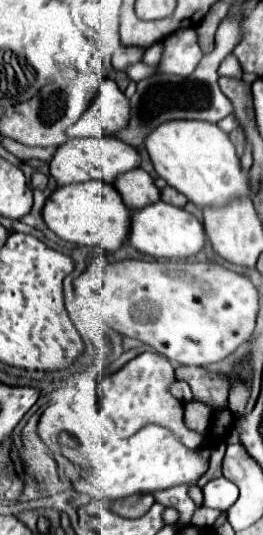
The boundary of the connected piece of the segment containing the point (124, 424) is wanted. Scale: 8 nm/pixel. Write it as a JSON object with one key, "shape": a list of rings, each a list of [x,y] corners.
{"shape":[[[146,351],[146,353],[138,355],[136,359],[126,363],[120,371],[106,377],[102,381],[102,391],[104,391],[102,407],[114,419],[118,435],[120,437],[132,437],[144,425],[152,423],[152,425],[160,425],[160,427],[170,429],[180,443],[182,443],[182,439],[190,439],[190,447],[196,447],[196,449],[204,447],[208,443],[206,437],[186,429],[184,419],[182,419],[182,403],[180,403],[180,407],[170,405],[172,399],[168,399],[168,395],[172,395],[170,385],[174,381],[176,379],[174,379],[172,363],[164,355],[158,355],[158,353],[152,353],[152,351]]]}

